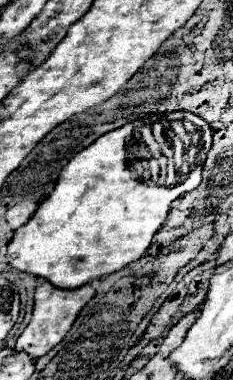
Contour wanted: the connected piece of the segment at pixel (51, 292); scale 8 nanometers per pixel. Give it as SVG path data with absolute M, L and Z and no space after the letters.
M42 281L36 287L36 295L34 295L34 311L32 311L32 319L26 325L26 329L22 331L22 335L16 341L16 351L24 351L30 357L42 357L46 355L54 345L58 345L66 333L70 331L74 319L78 317L80 309L94 297L94 287L92 285L82 285L78 289L60 289L54 287L48 281Z

